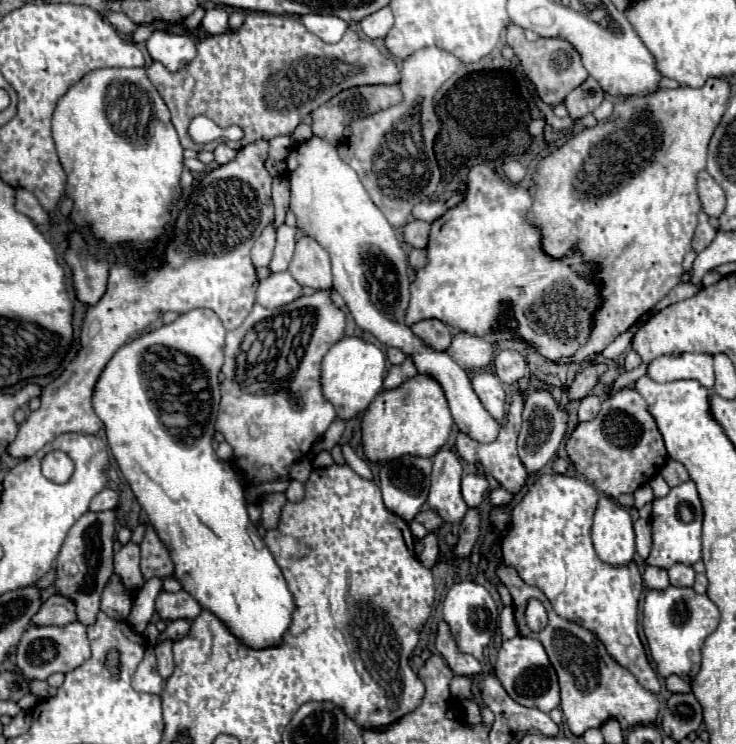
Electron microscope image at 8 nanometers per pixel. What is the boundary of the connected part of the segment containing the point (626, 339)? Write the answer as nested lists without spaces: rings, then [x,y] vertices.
[[[634,325],[634,327],[630,327],[626,333],[618,335],[610,345],[606,345],[606,347],[602,349],[602,357],[606,357],[606,359],[618,359],[618,357],[628,349],[628,345],[630,345],[630,341],[632,341],[632,335],[636,333],[638,327],[640,327],[640,325]]]

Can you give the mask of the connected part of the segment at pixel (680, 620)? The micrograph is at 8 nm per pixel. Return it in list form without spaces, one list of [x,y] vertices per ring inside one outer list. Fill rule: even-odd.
[[[668,587],[662,591],[648,591],[642,609],[644,635],[648,639],[650,655],[662,677],[678,675],[684,681],[692,681],[700,671],[700,649],[704,639],[718,627],[720,611],[708,599],[694,589]]]

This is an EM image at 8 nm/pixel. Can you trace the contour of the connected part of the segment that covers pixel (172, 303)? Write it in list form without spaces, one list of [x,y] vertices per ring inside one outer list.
[[[264,139],[250,143],[244,147],[238,157],[232,163],[220,165],[218,169],[210,171],[202,183],[194,189],[190,203],[180,211],[176,229],[174,229],[174,239],[166,247],[166,261],[158,269],[146,271],[146,275],[140,275],[126,265],[118,263],[110,269],[108,277],[108,287],[102,299],[92,307],[88,307],[88,313],[84,317],[82,325],[82,351],[78,357],[68,363],[64,373],[50,383],[42,391],[42,405],[40,409],[32,411],[28,419],[20,425],[20,431],[14,439],[14,443],[8,445],[8,453],[12,457],[32,457],[36,451],[40,451],[46,443],[54,441],[62,433],[98,433],[102,427],[100,417],[92,409],[92,393],[94,385],[100,379],[100,373],[104,371],[106,363],[112,359],[112,355],[134,335],[138,335],[142,329],[146,329],[154,319],[158,319],[164,311],[176,311],[176,313],[186,313],[196,307],[208,307],[212,309],[224,323],[226,329],[236,329],[250,313],[254,301],[256,301],[256,287],[258,287],[258,277],[256,269],[250,261],[250,249],[254,241],[260,237],[262,229],[274,221],[274,205],[270,199],[270,189],[272,189],[272,175],[266,171],[264,161],[268,157],[268,143]]]

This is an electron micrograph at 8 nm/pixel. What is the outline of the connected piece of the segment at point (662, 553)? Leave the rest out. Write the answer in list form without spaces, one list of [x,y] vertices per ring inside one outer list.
[[[686,481],[678,487],[672,487],[670,493],[662,499],[652,501],[652,551],[646,559],[646,565],[672,567],[674,563],[694,565],[702,557],[702,505],[694,481]]]

